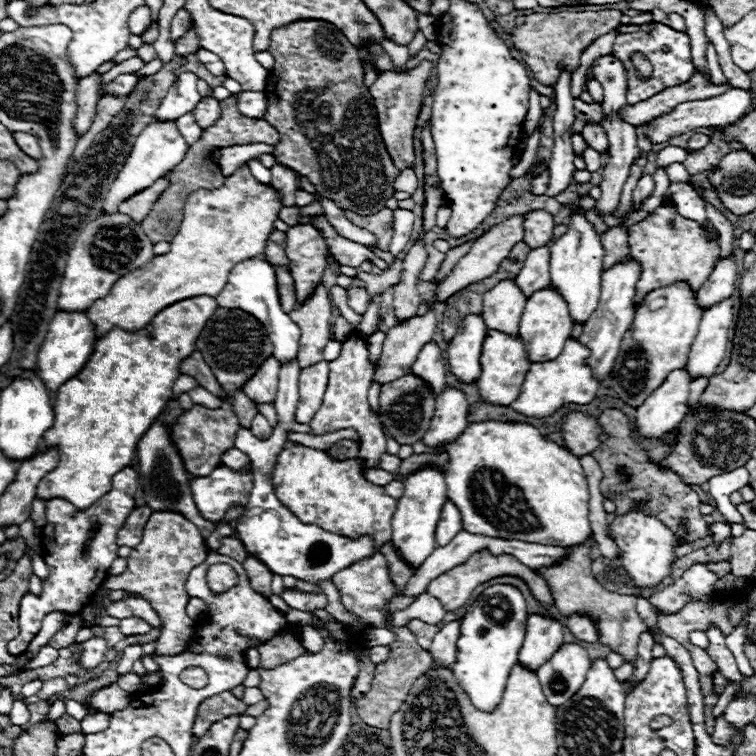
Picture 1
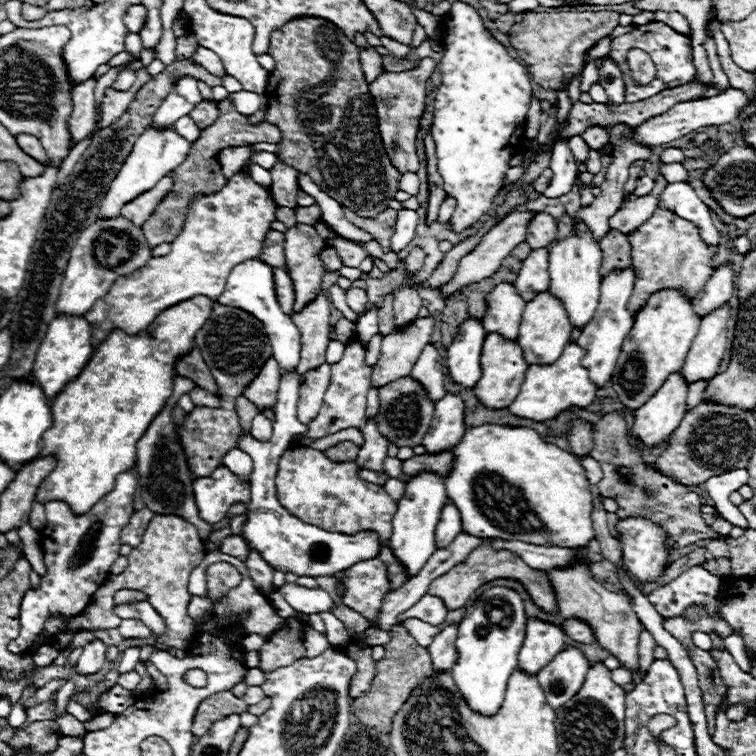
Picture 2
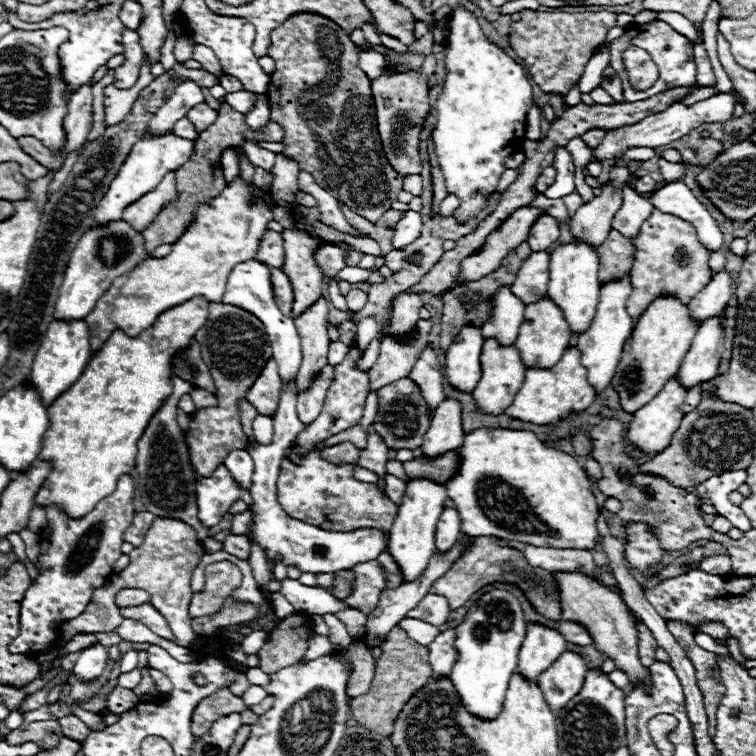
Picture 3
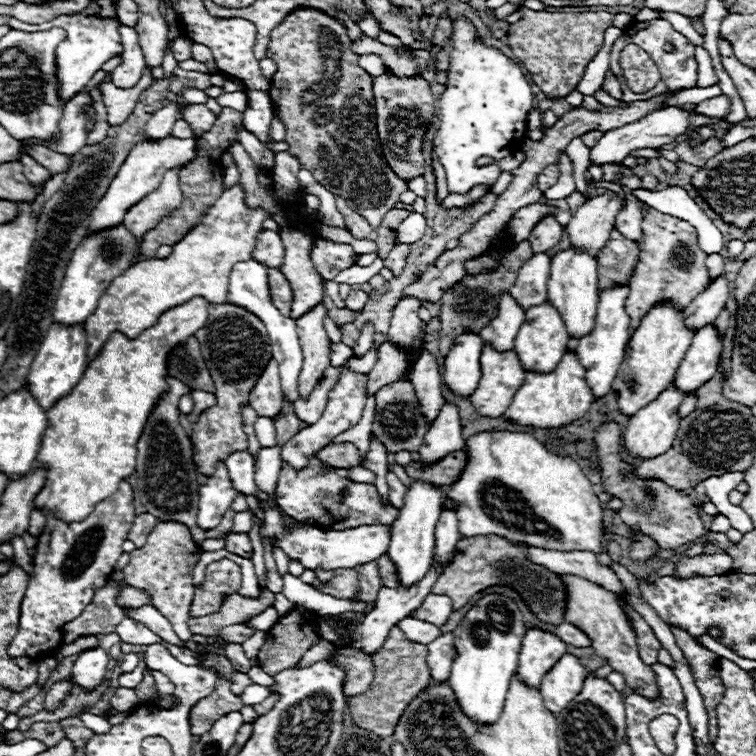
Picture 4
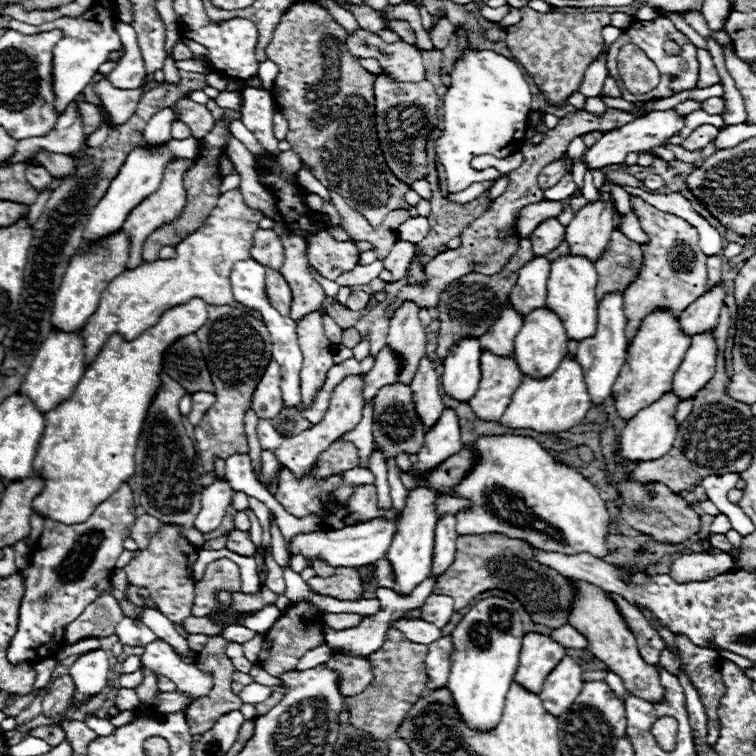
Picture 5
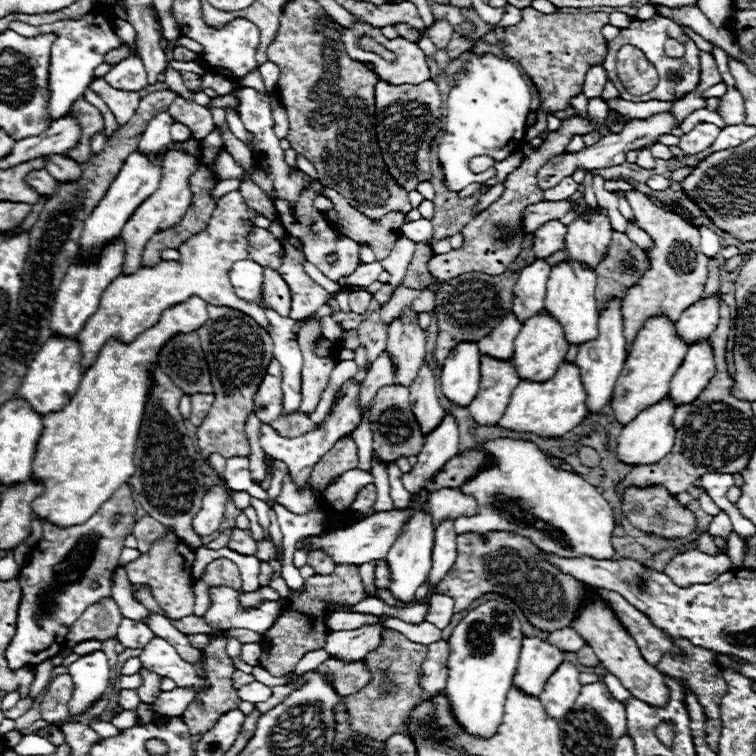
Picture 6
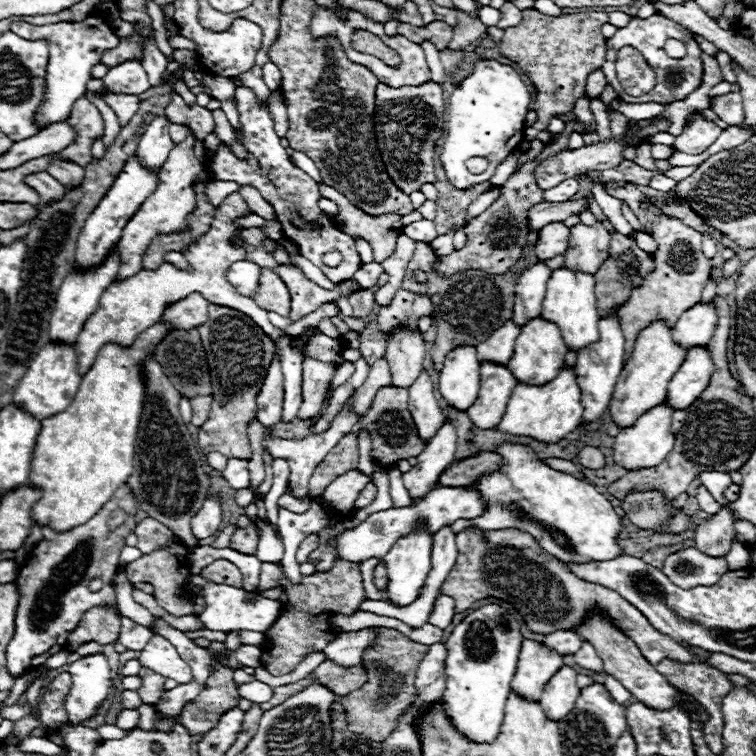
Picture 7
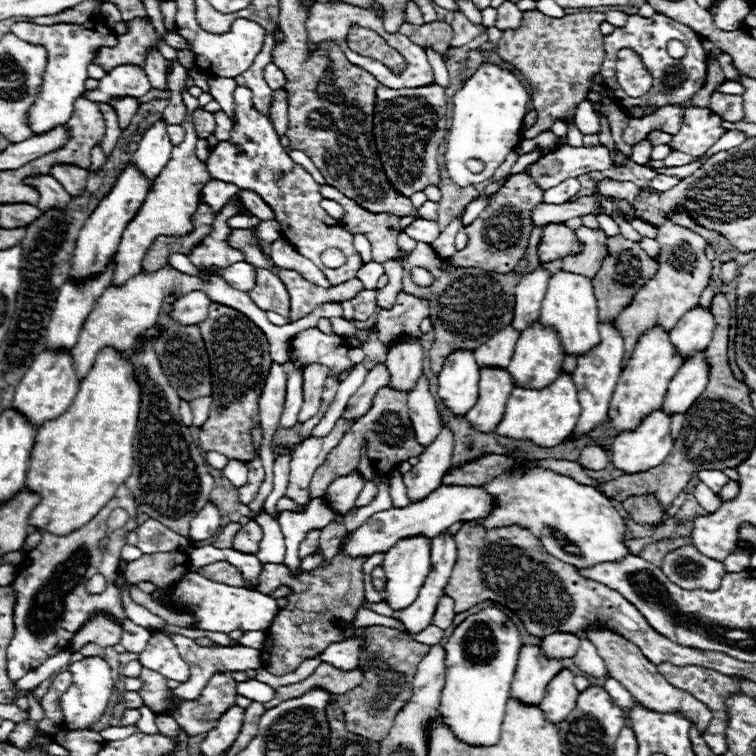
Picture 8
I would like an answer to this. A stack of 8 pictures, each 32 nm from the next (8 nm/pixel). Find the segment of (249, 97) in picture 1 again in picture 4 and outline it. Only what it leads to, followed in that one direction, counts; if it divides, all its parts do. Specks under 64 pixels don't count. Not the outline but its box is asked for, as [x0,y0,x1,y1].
[216,92,248,112]

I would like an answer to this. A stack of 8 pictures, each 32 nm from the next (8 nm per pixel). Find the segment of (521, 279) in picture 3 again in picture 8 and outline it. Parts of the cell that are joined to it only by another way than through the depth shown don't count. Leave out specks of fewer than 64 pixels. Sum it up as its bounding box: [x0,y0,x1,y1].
[512,266,550,332]

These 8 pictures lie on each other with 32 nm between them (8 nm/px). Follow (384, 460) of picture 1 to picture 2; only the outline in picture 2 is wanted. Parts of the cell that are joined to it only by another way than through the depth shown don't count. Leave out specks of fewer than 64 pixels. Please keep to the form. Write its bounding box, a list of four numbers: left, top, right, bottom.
[384,456,406,480]

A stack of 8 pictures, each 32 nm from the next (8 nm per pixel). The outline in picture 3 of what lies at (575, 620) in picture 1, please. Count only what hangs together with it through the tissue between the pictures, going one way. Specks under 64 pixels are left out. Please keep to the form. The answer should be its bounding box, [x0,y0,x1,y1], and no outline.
[558,620,592,646]

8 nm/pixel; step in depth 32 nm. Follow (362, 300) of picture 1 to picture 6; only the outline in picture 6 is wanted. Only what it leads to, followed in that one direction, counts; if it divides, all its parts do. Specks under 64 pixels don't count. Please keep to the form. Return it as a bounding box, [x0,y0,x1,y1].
[350,290,372,314]

